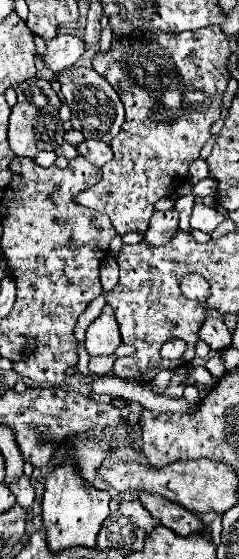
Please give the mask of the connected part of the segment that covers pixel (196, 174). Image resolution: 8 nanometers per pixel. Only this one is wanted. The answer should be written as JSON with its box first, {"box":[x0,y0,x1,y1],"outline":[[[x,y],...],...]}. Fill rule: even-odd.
{"box":[188,159,208,183],"outline":[[[196,159],[196,161],[190,165],[190,169],[188,169],[188,177],[190,177],[192,183],[198,183],[198,181],[206,179],[206,177],[208,177],[206,161],[204,161],[204,159]]]}

